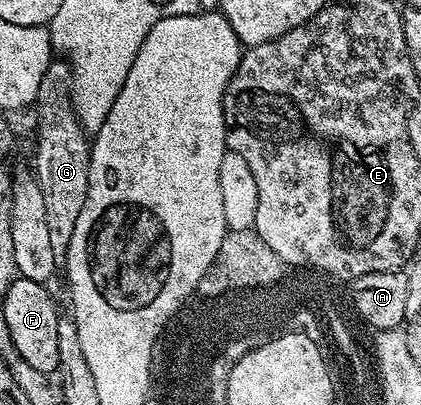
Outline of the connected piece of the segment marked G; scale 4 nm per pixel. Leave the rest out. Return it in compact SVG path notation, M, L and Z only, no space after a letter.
M63 59L52 60L45 75L41 75L41 87L33 106L35 117L39 120L39 130L35 133L33 172L41 187L41 195L45 195L49 240L53 259L59 267L66 266L69 239L73 239L73 227L77 227L81 207L85 207L91 162L88 134L83 132L75 108L71 106L71 83L71 66Z

